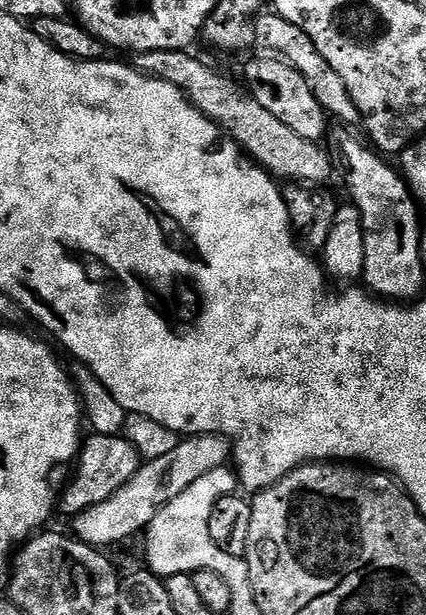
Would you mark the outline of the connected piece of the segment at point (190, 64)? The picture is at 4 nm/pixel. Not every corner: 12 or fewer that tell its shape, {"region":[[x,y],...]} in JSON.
{"region":[[184,50],[134,69],[186,93],[275,179],[326,182],[332,158],[241,81]]}

